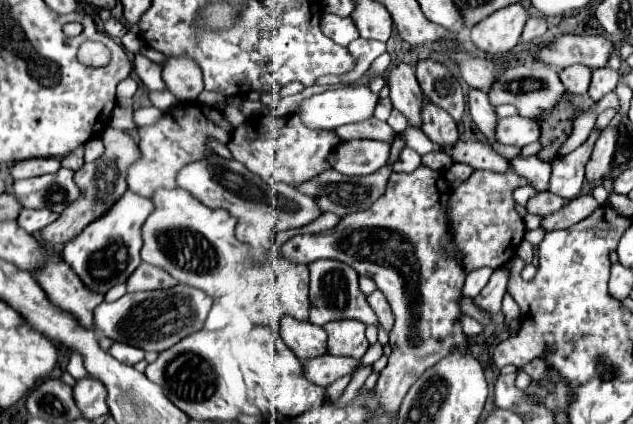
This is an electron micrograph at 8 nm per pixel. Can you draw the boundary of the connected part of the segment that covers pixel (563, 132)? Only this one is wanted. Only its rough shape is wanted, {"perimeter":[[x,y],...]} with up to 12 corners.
{"perimeter":[[589,95],[561,97],[557,107],[539,117],[543,161],[571,135],[571,119],[579,109],[589,109]]}

